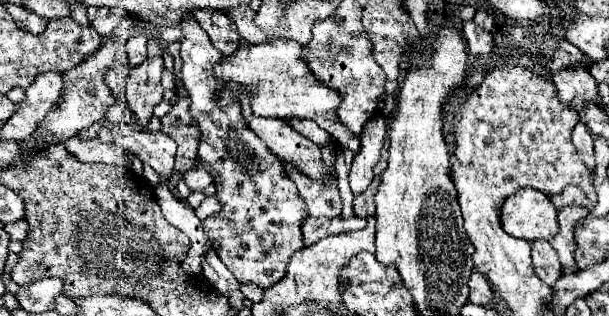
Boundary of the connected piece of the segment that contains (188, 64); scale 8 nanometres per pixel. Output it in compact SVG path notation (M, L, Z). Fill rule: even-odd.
M183 16L177 26L183 32L181 74L191 98L191 116L195 116L201 130L199 158L215 176L217 196L223 206L219 214L203 220L205 234L217 242L219 260L237 280L269 288L285 276L293 252L303 248L299 226L307 218L305 204L267 144L247 128L239 104L227 104L227 108L215 104L215 92L219 90L215 64L223 60L223 54L215 50L195 16Z

